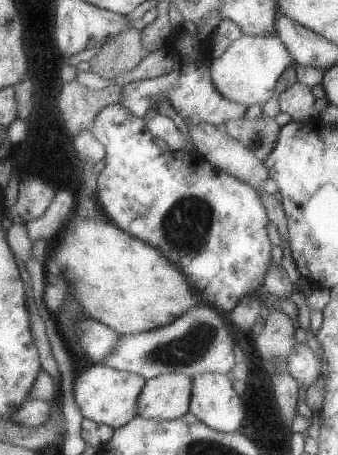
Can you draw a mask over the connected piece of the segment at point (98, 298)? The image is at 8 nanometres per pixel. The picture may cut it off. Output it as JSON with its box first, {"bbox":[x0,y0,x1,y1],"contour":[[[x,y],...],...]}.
{"bbox":[53,216,200,335],"contour":[[[73,216],[61,231],[53,259],[60,267],[62,284],[89,318],[103,322],[119,335],[168,325],[200,302],[184,273],[173,261],[169,261],[156,247],[129,235],[117,224]]]}

